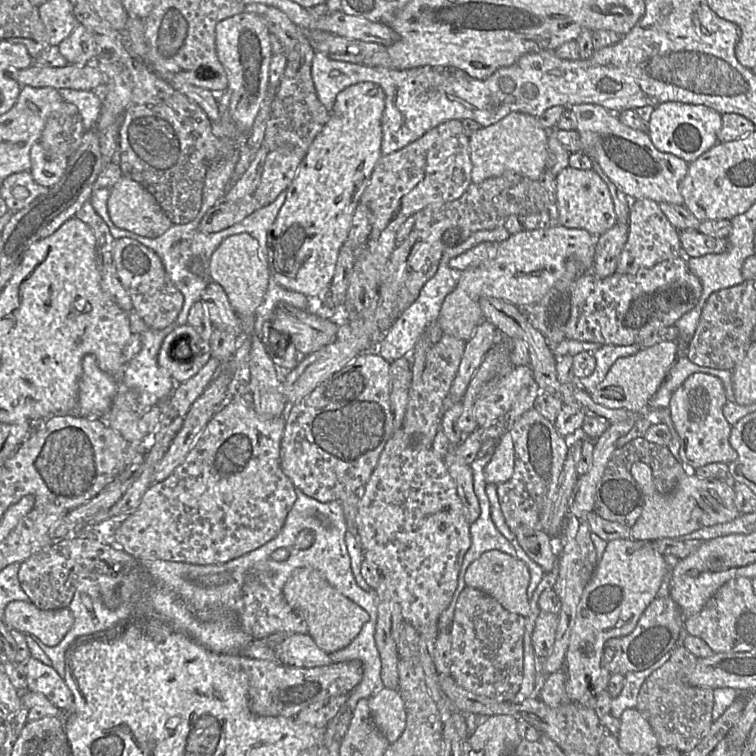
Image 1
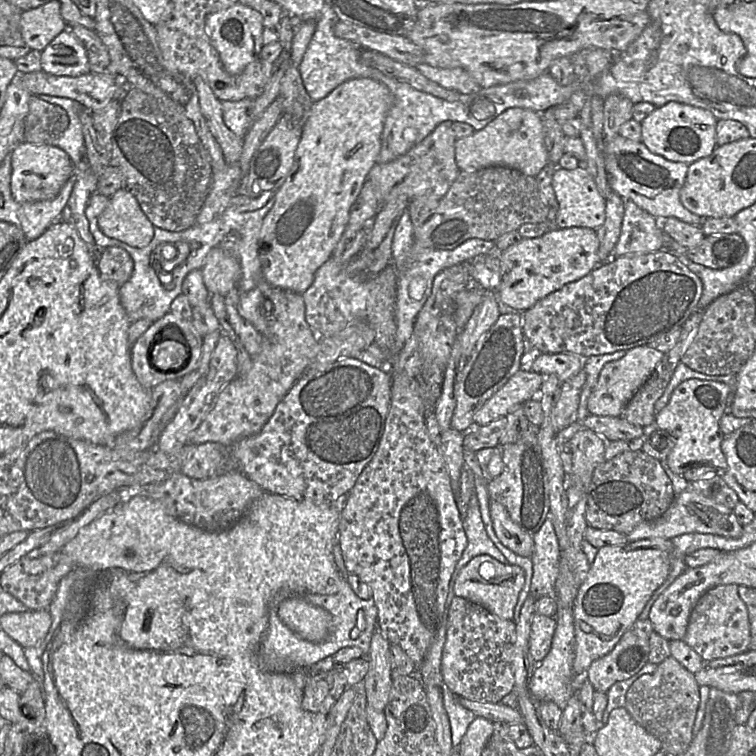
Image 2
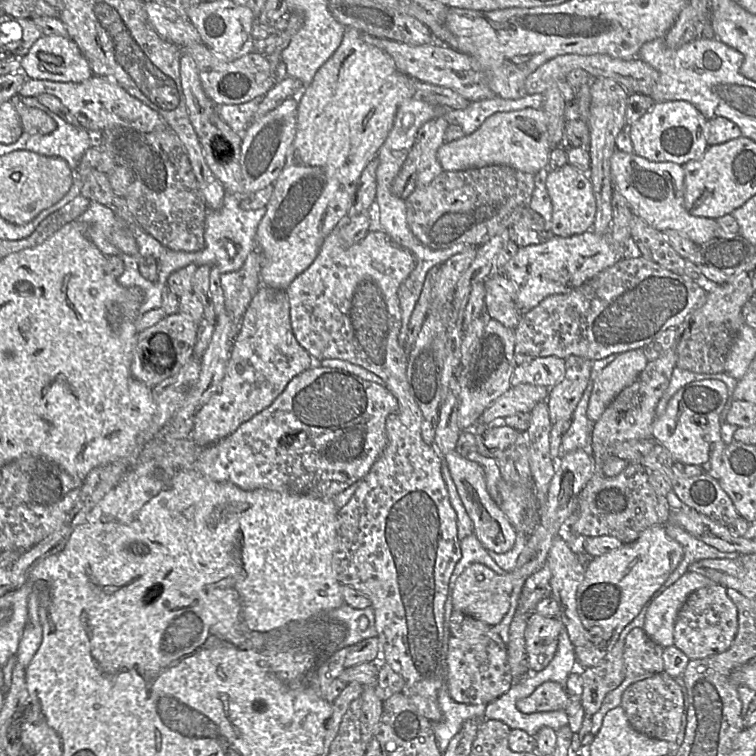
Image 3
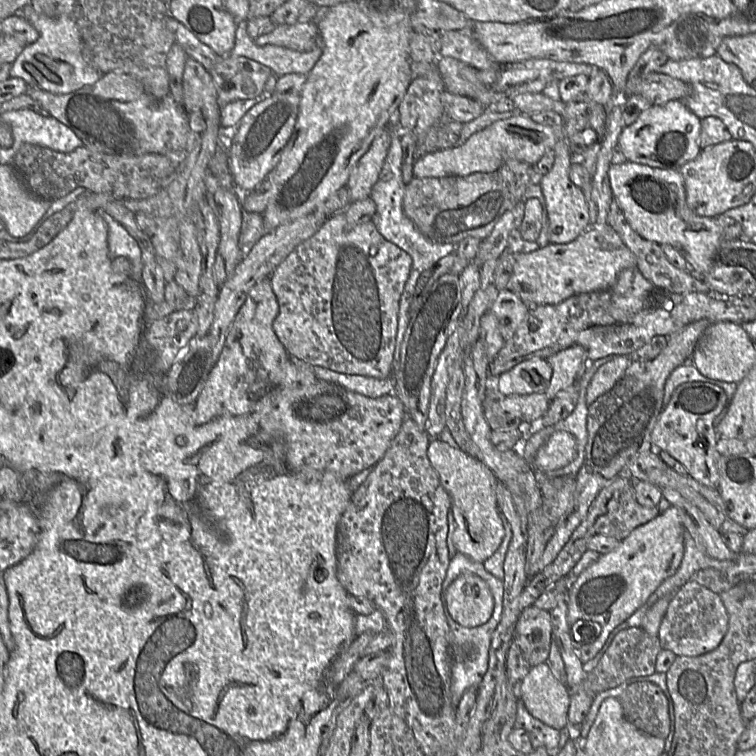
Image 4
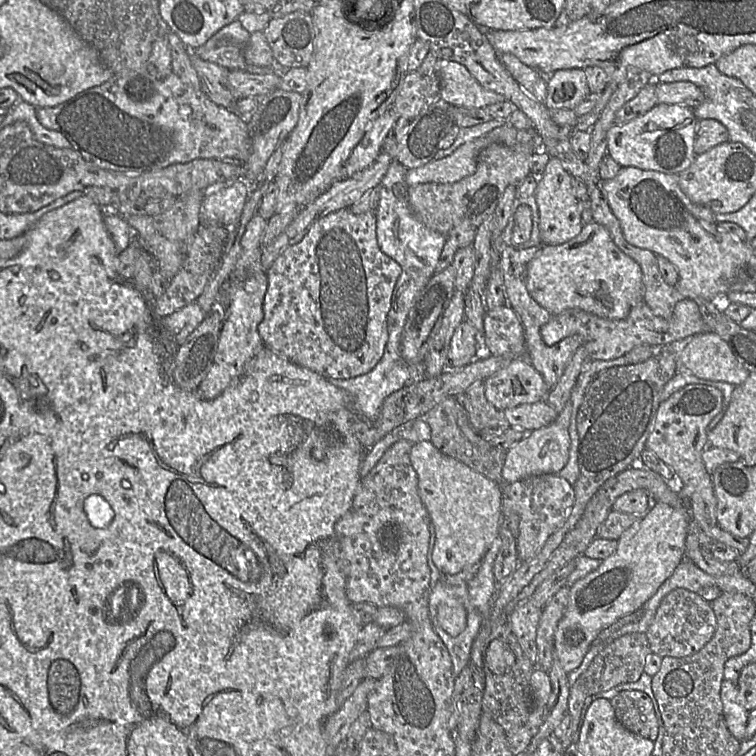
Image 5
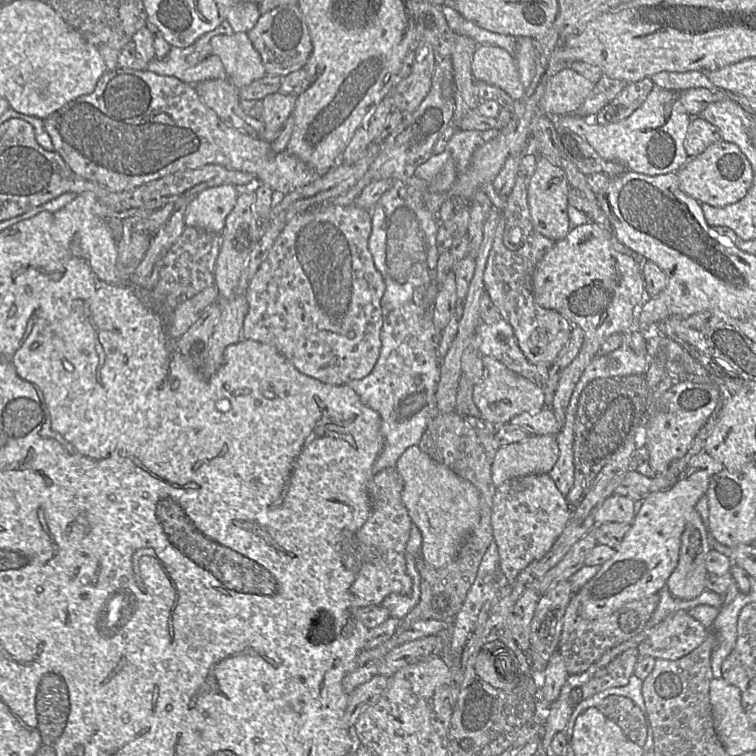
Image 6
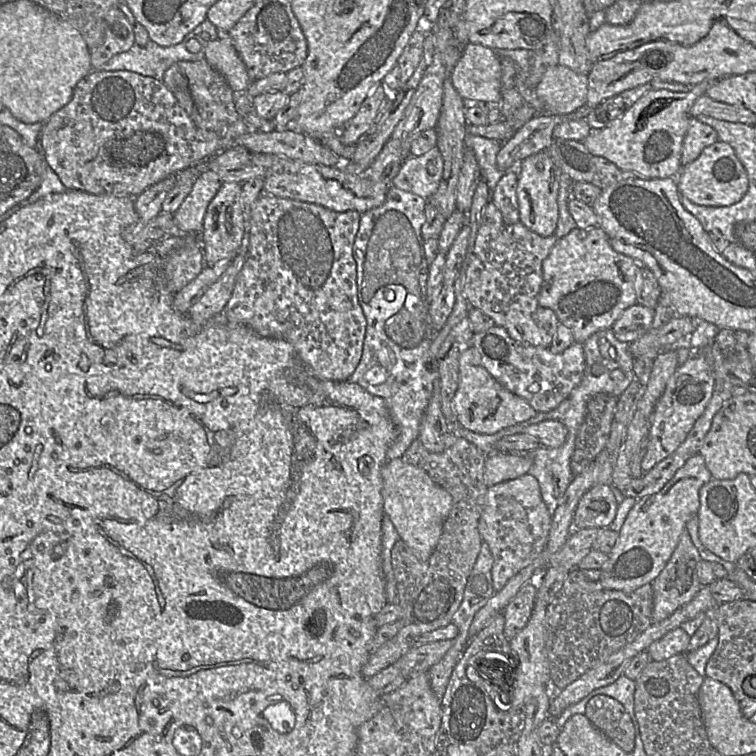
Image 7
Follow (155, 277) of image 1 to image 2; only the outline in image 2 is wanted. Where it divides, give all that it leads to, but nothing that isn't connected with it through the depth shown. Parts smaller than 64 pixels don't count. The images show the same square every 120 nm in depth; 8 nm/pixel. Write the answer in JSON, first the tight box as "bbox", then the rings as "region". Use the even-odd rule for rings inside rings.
{"bbox":[97,246,134,288],"region":[[[114,246],[100,251],[97,266],[105,279],[120,288],[131,277],[134,262],[126,250]]]}

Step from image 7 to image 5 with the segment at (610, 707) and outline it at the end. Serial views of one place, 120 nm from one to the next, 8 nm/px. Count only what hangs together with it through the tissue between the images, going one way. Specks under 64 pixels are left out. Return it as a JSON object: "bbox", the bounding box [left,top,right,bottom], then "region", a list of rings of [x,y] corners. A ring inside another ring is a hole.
{"bbox":[610,690,659,741],"region":[[[623,690],[610,699],[617,721],[628,731],[655,741],[659,723],[651,698],[639,690]]]}

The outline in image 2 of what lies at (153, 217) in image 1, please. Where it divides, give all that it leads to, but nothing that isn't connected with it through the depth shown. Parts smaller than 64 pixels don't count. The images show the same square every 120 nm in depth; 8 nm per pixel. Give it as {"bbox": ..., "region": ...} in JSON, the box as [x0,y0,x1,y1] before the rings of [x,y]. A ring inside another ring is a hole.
{"bbox":[99,188,155,248],"region":[[[124,188],[119,189],[110,197],[108,206],[99,217],[99,226],[103,234],[107,237],[136,248],[144,248],[149,245],[155,231],[155,226],[142,211],[135,196]]]}

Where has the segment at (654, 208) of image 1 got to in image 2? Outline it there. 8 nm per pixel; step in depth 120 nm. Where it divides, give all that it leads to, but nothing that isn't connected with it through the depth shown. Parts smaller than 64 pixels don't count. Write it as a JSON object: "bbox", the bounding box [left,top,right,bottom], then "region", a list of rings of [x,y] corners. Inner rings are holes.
{"bbox":[613,200,668,256],"region":[[[625,200],[621,233],[613,256],[638,256],[667,250],[668,237],[659,221],[634,202]]]}

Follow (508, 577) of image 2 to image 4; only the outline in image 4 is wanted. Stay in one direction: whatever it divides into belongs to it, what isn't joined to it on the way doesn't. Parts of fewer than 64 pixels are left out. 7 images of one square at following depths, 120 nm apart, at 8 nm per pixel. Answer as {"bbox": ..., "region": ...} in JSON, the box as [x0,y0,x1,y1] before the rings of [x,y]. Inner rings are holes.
{"bbox":[444,572,494,627],"region":[[[469,572],[449,585],[444,599],[449,615],[463,627],[485,624],[494,609],[494,598],[486,581]]]}

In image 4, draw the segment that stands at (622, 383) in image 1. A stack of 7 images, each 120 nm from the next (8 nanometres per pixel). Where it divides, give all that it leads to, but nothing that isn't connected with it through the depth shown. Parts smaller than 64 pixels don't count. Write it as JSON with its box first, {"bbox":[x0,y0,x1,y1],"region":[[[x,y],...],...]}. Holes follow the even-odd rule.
{"bbox":[586,355,632,406],"region":[[[618,355],[602,365],[588,385],[586,404],[589,406],[597,398],[610,391],[623,378],[631,362],[632,360],[628,355]]]}

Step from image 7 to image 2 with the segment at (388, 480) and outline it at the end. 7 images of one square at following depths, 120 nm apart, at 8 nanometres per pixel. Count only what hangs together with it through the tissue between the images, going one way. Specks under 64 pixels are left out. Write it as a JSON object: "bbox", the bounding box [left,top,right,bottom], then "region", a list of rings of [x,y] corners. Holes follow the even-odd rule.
{"bbox":[489,499,535,558],"region":[[[490,499],[489,510],[499,541],[517,555],[531,558],[535,547],[533,535],[515,524],[500,503]]]}

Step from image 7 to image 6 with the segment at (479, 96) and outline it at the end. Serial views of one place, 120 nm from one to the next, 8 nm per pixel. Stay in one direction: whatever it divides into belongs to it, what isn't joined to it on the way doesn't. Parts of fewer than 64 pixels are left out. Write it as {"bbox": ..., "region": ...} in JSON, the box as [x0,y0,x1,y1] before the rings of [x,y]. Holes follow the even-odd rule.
{"bbox":[471,45,525,100],"region":[[[479,45],[473,54],[471,71],[475,80],[502,89],[514,100],[525,94],[515,58],[500,47]]]}

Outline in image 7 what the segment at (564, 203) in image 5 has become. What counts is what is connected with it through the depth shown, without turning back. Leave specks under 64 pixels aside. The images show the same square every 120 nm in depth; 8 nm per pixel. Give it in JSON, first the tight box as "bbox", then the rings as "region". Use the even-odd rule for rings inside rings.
{"bbox":[517,151,560,237],"region":[[[547,151],[531,155],[521,162],[521,173],[517,184],[520,223],[542,237],[553,236],[557,227],[560,175],[560,168],[553,162]]]}

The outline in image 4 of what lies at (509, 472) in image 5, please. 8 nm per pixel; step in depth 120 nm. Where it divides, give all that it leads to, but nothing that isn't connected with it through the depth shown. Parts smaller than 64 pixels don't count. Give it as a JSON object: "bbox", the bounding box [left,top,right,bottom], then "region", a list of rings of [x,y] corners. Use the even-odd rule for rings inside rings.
{"bbox":[531,431,575,474],"region":[[[555,431],[537,450],[531,466],[537,473],[547,474],[568,465],[575,456],[575,437],[567,431]]]}

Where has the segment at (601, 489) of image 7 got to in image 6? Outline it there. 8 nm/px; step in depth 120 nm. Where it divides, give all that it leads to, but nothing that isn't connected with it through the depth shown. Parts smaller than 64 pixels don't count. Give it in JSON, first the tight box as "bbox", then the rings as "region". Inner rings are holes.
{"bbox":[594,494,639,525],"region":[[[613,494],[606,498],[594,513],[595,524],[602,525],[610,522],[631,524],[639,505],[629,497]]]}

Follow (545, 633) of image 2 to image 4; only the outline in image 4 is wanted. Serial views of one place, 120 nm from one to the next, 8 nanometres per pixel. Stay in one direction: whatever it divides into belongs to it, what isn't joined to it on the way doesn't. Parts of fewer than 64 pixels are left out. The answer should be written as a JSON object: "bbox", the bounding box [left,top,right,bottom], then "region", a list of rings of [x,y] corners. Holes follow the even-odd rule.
{"bbox":[514,605,553,670],"region":[[[534,605],[523,609],[515,624],[514,638],[529,662],[529,670],[547,662],[553,638],[550,612]]]}

